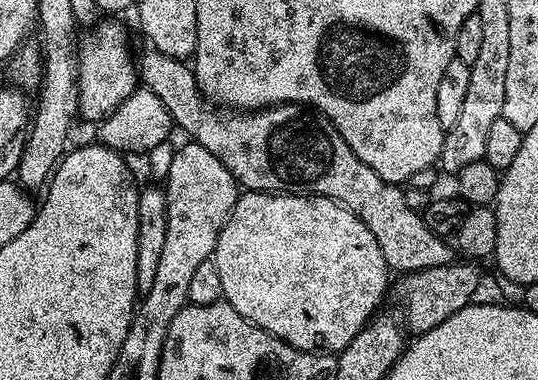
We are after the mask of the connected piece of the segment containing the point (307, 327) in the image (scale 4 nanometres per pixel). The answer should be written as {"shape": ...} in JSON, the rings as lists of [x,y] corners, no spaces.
{"shape":[[[242,191],[237,197],[237,205],[231,210],[231,214],[219,234],[211,259],[215,262],[215,266],[219,266],[219,279],[223,281],[224,303],[239,310],[239,314],[243,314],[245,320],[249,320],[255,326],[270,332],[272,336],[278,336],[283,342],[304,352],[339,354],[349,345],[351,338],[355,338],[355,334],[359,334],[359,330],[373,319],[375,313],[380,309],[377,307],[380,306],[385,291],[388,288],[390,291],[391,288],[391,280],[389,284],[391,269],[387,266],[387,262],[383,258],[383,250],[379,250],[379,242],[375,242],[371,230],[367,230],[367,226],[354,212],[347,210],[336,200],[330,200],[327,196]]]}

